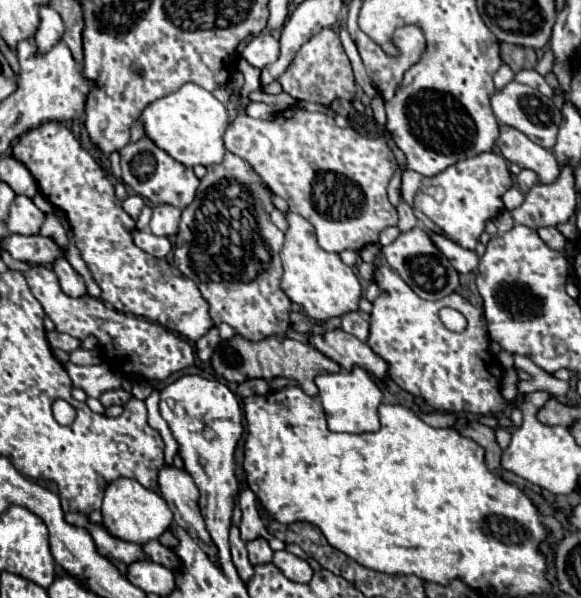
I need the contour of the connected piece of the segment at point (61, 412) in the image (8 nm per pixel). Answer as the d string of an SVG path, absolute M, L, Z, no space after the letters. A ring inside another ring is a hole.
M59 399L53 403L53 415L61 425L71 425L75 419L75 409L67 401Z

